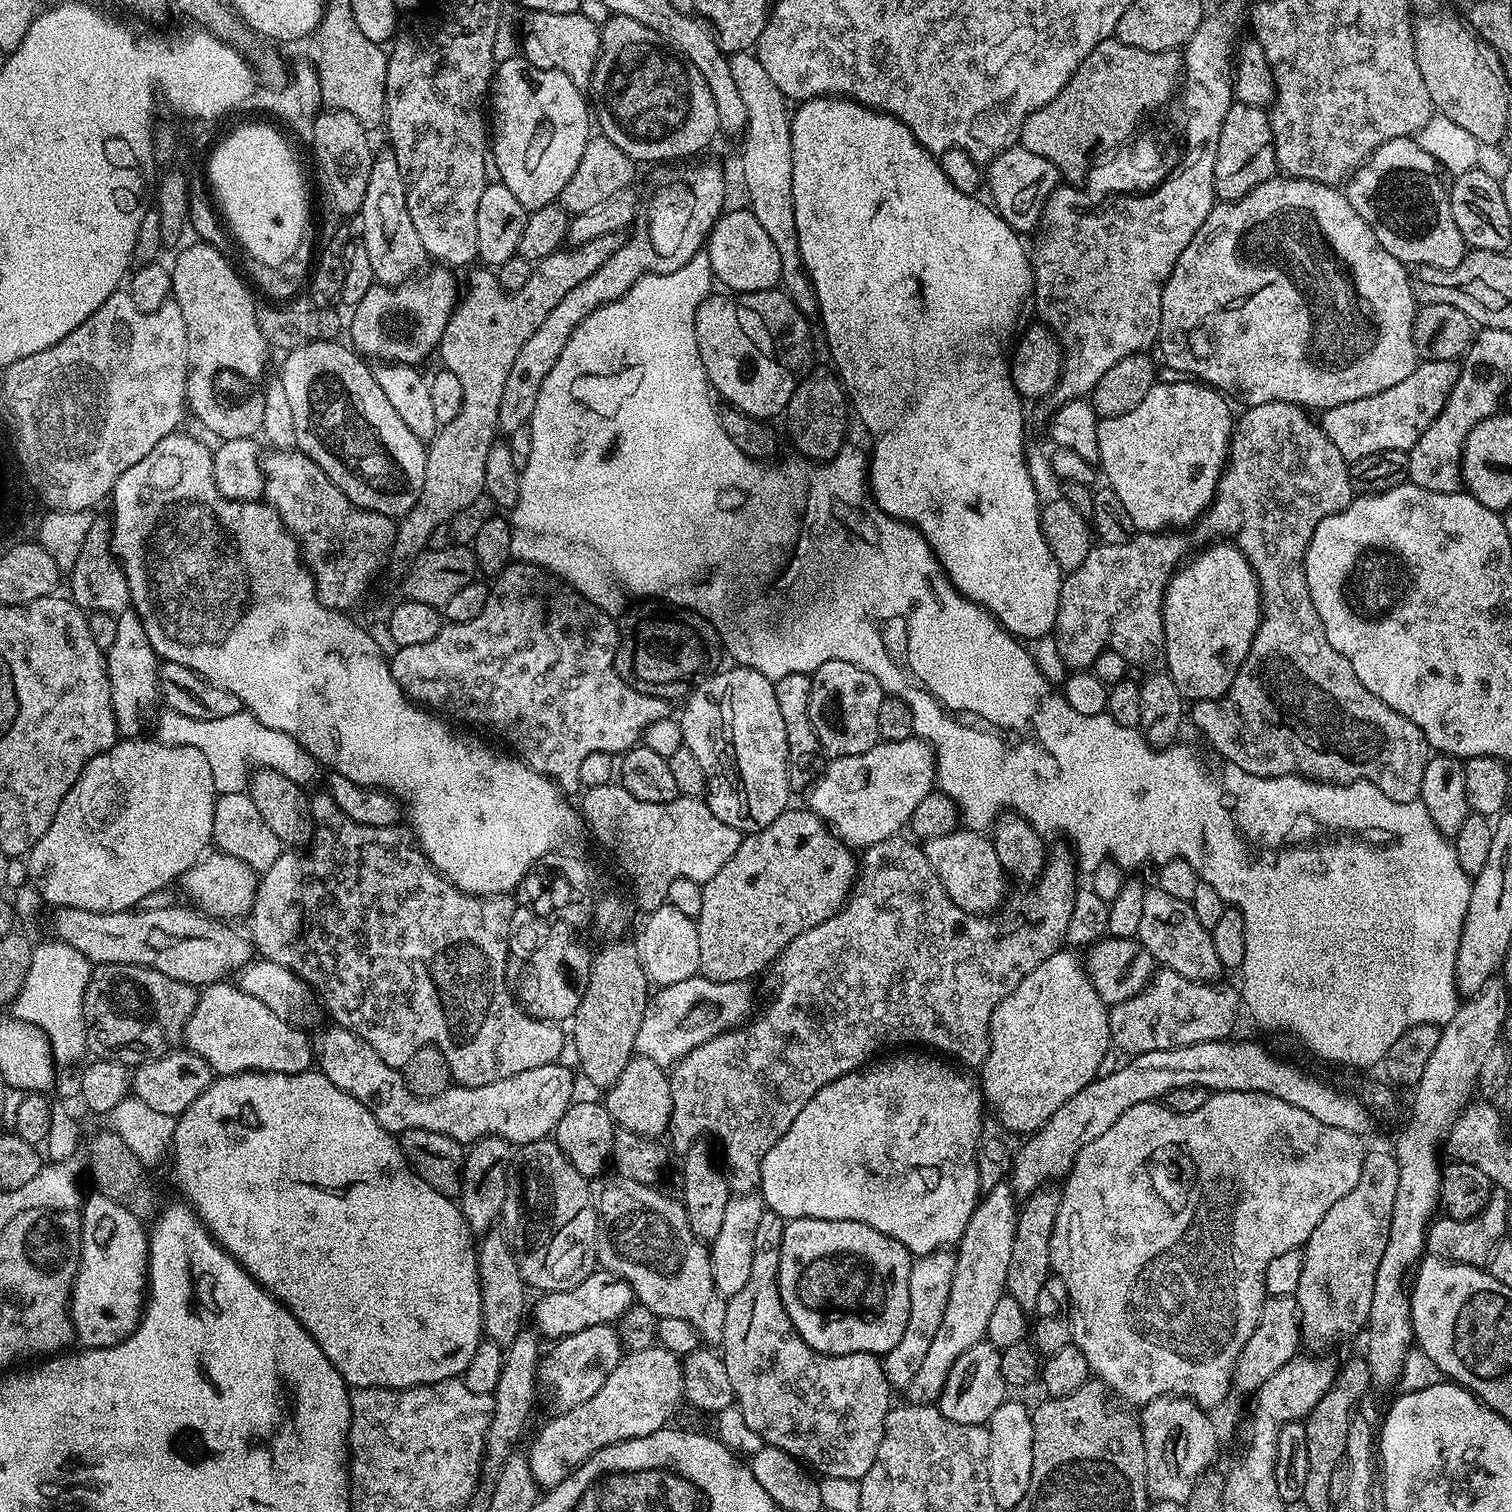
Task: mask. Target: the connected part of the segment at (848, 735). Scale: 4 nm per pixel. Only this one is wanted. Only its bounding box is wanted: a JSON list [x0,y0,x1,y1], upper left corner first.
[810,660,886,758]

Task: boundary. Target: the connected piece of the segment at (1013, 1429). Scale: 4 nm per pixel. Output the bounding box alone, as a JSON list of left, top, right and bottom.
[986,1399,1034,1510]

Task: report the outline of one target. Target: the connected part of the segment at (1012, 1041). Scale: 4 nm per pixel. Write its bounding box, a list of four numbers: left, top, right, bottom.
[978,951,1112,1134]

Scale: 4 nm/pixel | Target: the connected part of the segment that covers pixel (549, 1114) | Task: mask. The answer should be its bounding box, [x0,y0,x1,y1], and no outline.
[314,1027,574,1146]

